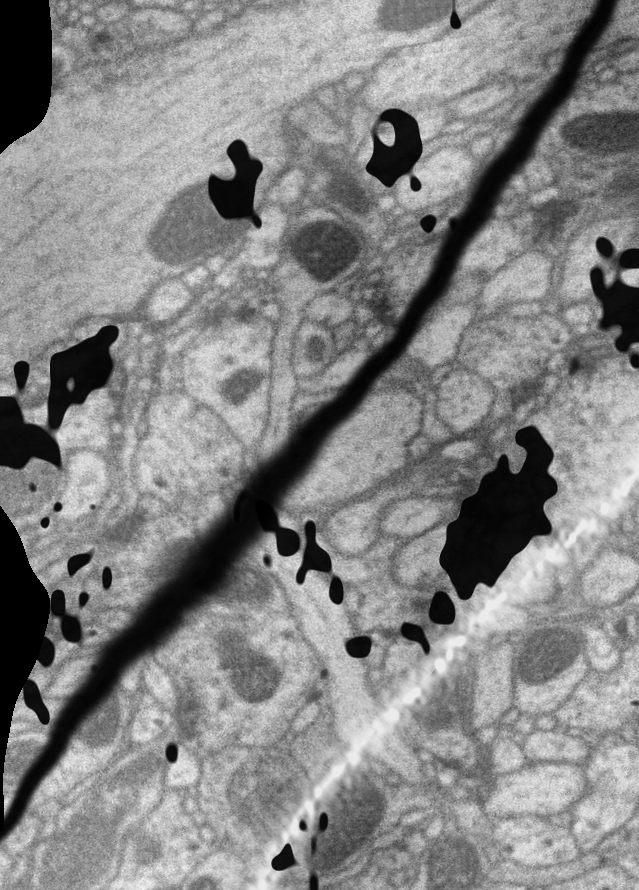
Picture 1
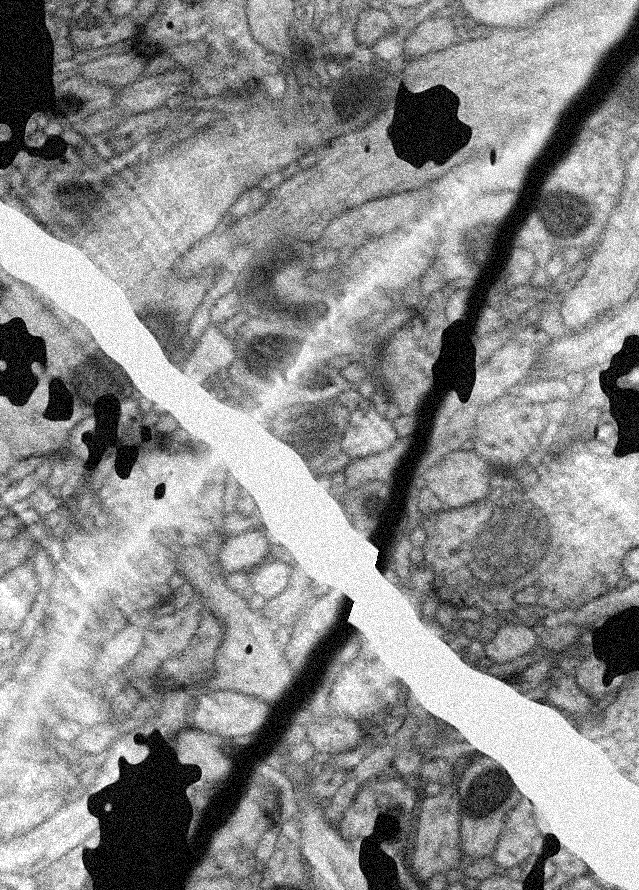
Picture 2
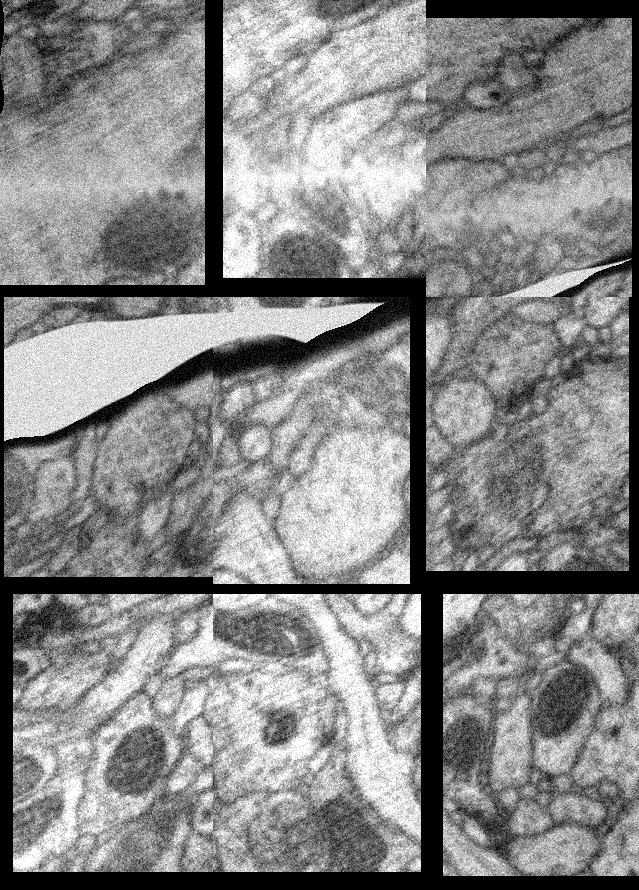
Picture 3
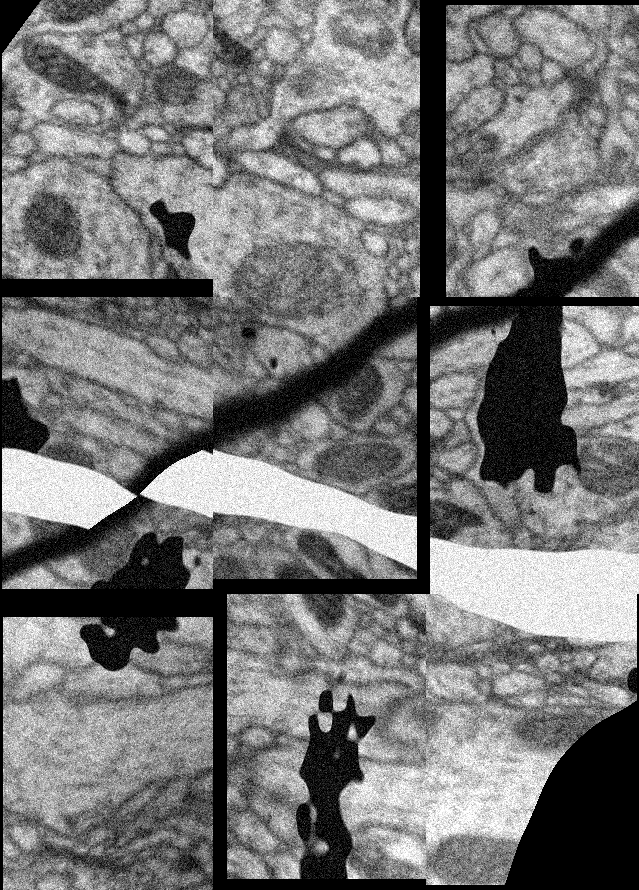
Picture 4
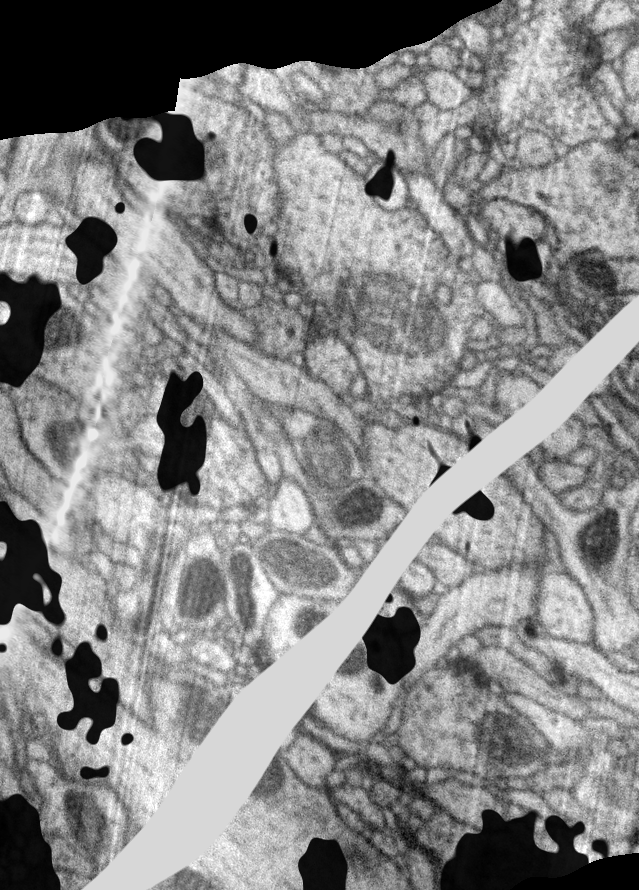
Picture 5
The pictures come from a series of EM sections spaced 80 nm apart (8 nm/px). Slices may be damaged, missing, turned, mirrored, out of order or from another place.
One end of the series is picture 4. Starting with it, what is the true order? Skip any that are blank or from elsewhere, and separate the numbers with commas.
4, 5, 2, 3, 1

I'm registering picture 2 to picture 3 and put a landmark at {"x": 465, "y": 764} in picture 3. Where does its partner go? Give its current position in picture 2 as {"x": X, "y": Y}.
{"x": 394, "y": 846}

